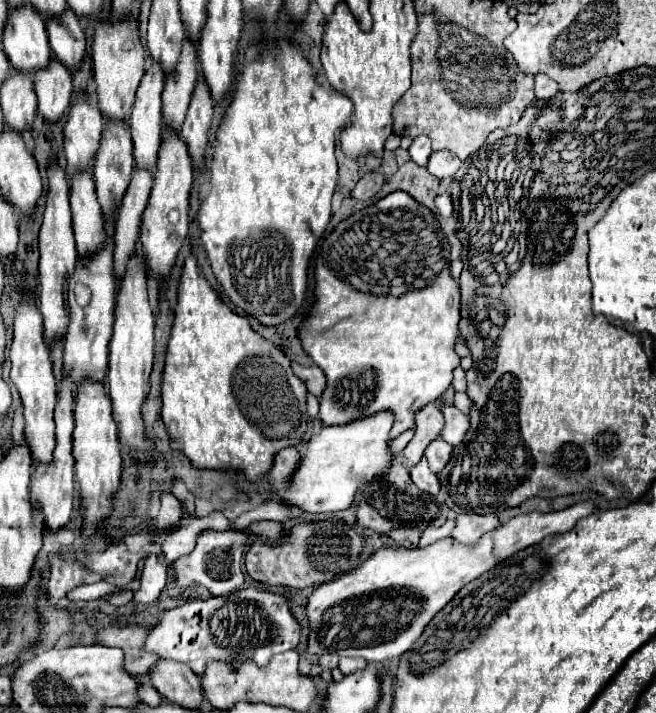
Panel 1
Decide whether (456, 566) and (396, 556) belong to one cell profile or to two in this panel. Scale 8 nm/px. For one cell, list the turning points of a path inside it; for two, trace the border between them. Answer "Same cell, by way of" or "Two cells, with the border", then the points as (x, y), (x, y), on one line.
Same cell, by way of (426, 559)

